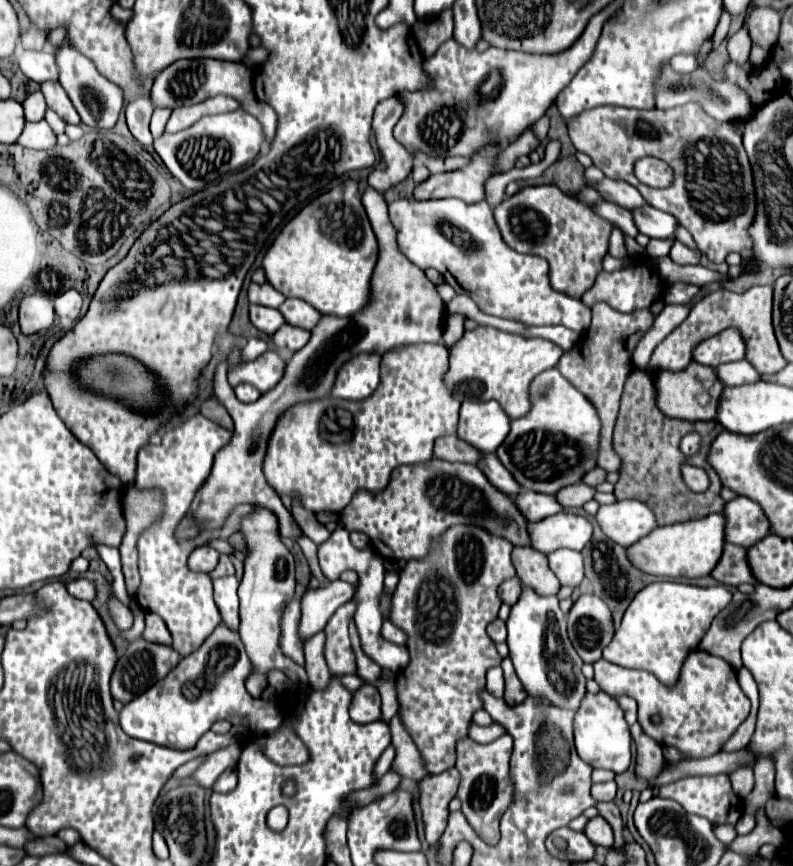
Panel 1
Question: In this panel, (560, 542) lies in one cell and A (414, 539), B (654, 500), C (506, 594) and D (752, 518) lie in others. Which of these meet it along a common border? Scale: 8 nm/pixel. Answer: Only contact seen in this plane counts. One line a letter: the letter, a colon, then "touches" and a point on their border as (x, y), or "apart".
A: touches (527, 534)
B: apart
C: apart
D: apart

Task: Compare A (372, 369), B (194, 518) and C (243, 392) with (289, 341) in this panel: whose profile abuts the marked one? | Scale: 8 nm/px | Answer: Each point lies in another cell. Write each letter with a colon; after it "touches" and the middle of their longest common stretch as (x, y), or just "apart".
A: apart
B: touches (303, 346)
C: apart

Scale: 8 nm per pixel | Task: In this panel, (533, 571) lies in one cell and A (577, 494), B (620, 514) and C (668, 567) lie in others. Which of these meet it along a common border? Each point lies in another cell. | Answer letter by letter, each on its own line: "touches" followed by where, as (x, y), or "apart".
A: apart
B: apart
C: apart

